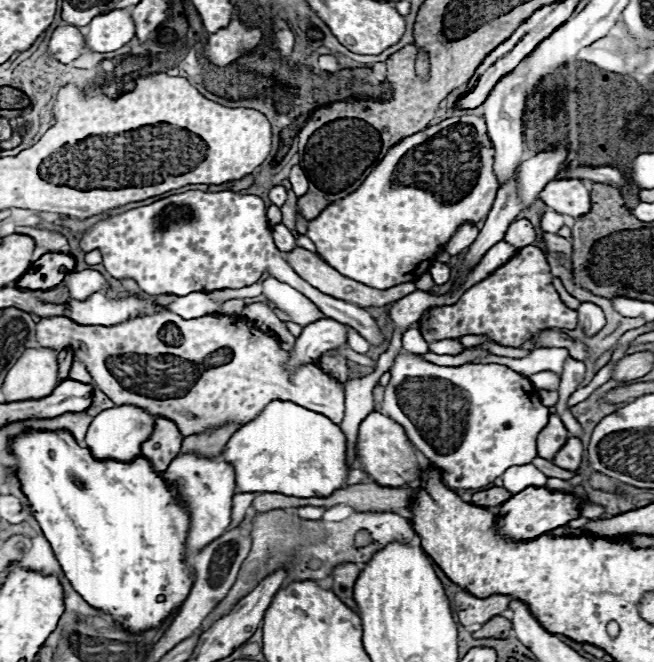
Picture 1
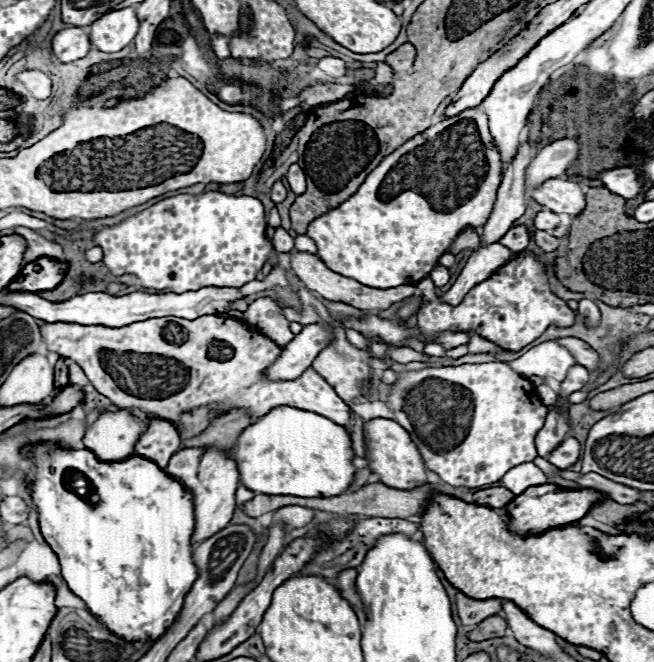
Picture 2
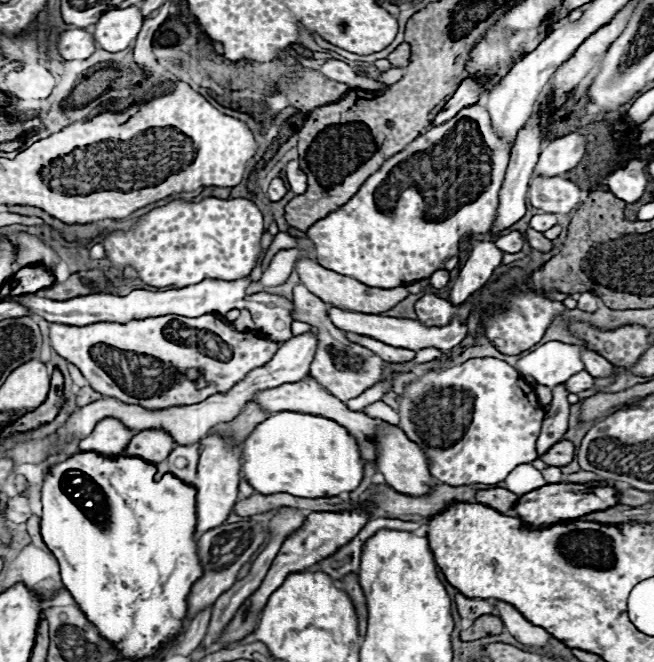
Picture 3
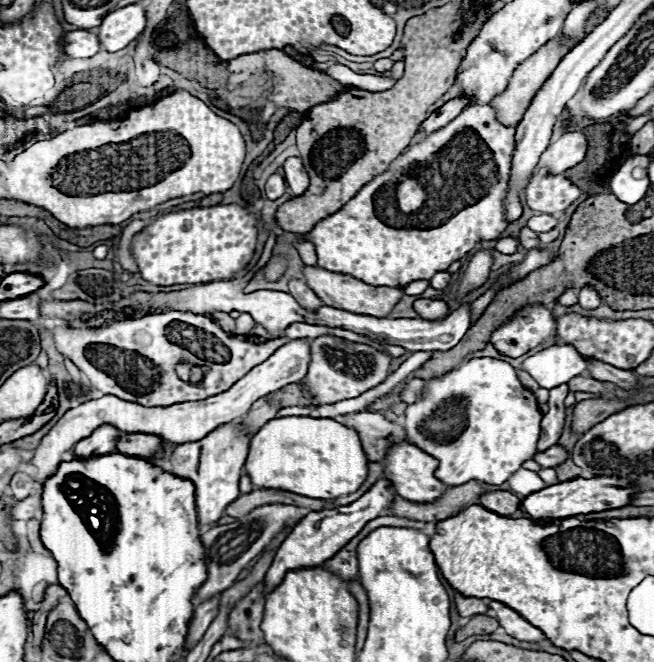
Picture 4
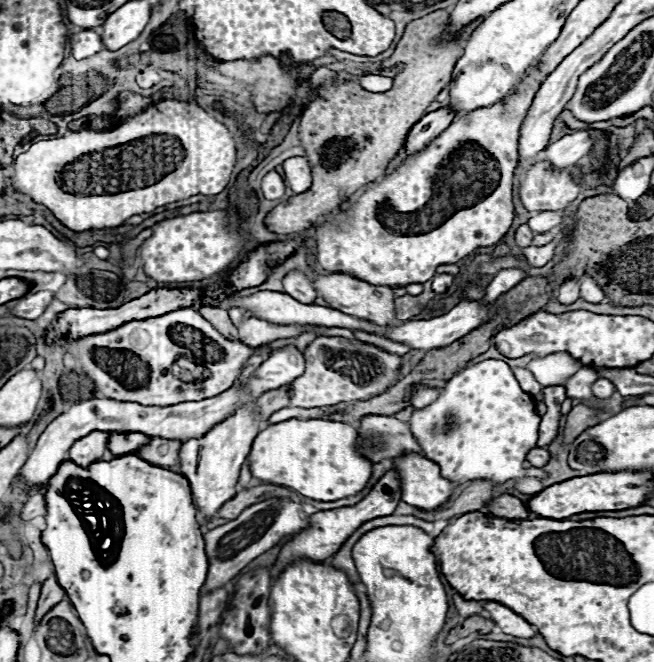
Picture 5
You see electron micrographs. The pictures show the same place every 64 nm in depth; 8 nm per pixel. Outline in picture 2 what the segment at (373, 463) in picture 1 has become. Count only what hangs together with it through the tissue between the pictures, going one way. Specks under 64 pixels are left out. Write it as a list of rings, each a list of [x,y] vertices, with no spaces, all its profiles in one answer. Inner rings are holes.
[[[386,418],[368,420],[366,428],[364,428],[364,442],[368,448],[368,456],[366,456],[368,466],[372,468],[374,474],[380,474],[380,478],[386,486],[396,488],[396,490],[412,490],[412,488],[420,488],[420,486],[428,484],[422,456],[420,456],[416,444],[412,444],[408,432],[394,420],[386,420]]]

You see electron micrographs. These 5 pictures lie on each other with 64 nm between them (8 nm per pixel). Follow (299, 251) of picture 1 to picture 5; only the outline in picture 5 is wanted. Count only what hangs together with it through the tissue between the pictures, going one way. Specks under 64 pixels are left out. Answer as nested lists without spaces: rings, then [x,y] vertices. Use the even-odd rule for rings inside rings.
[[[320,269],[318,273],[328,275],[318,276],[318,280],[314,280],[314,288],[330,304],[330,308],[348,312],[350,316],[360,316],[360,320],[372,320],[372,324],[396,324],[396,310],[394,310],[396,296],[390,286],[372,286],[348,274],[331,274],[333,272],[323,269]]]

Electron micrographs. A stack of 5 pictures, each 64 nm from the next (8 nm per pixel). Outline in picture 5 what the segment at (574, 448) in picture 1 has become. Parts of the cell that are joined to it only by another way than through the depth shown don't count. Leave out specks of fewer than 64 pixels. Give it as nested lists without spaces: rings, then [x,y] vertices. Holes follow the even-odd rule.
[[[532,448],[532,452],[528,452],[526,460],[528,460],[532,466],[542,468],[542,466],[548,464],[548,460],[550,460],[550,452],[548,452],[546,448]]]

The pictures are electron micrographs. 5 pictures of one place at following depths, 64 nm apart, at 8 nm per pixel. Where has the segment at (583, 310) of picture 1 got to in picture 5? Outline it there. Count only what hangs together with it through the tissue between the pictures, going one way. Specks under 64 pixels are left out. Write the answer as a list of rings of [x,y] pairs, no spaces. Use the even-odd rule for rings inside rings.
[[[584,274],[580,278],[580,296],[586,300],[586,302],[592,302],[592,304],[598,304],[604,300],[604,292],[602,288],[596,284],[596,280],[592,280],[592,276]]]

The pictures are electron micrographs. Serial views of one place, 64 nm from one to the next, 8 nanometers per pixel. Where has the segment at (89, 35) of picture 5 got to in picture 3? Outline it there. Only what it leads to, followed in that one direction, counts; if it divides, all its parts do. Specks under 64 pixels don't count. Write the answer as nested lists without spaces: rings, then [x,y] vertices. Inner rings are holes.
[[[66,30],[58,38],[58,52],[64,60],[84,60],[96,52],[94,36],[86,30]]]

